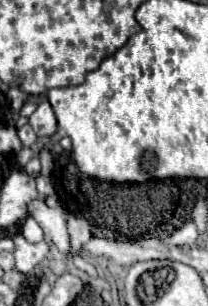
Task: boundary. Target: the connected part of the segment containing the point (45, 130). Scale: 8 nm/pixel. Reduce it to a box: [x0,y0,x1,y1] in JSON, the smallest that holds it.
[29,101,57,139]

